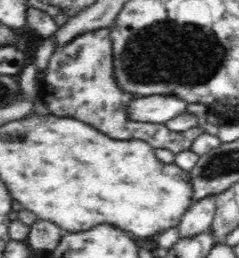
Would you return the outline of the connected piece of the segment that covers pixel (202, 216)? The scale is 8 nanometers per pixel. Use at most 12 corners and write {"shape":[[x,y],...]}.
{"shape":[[216,194],[194,200],[180,217],[179,239],[211,229]]}

